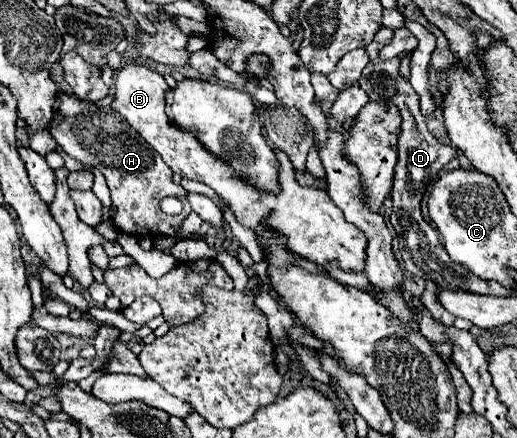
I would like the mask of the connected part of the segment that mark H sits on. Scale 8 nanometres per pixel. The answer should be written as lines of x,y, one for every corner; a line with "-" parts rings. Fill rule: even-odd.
58,91
56,103
52,105
50,133
64,153
84,165
94,165
104,173
112,203
118,207
118,213
114,217
118,231
136,237
156,237
160,233
160,223
168,223
172,225
172,231
166,235
172,235
178,229
178,221
190,215
192,209
186,201
184,187
172,183
172,169
132,129
132,125
126,123
126,119
118,111
110,107
98,107
94,103
-
170,195
178,197
184,203
184,211
178,217
168,217
158,207
160,199

